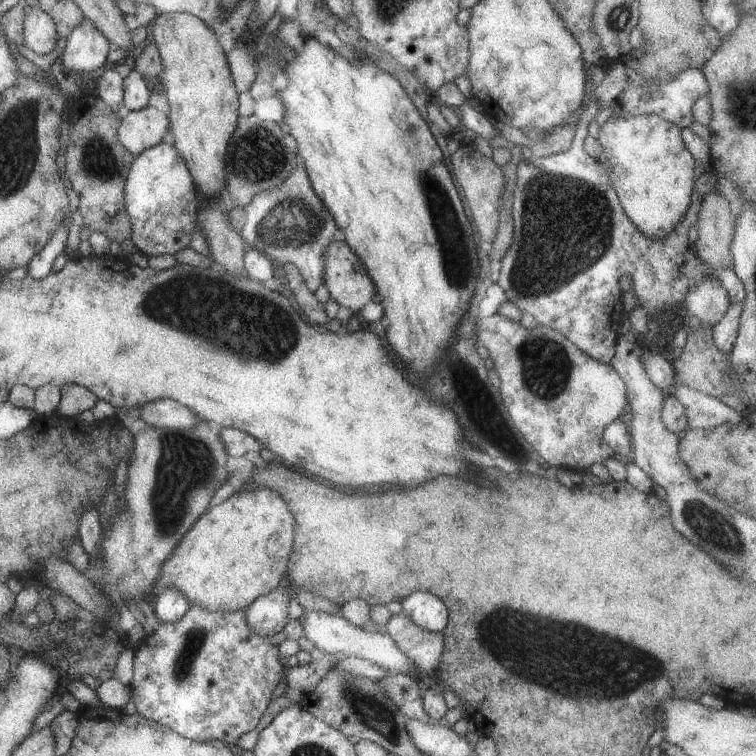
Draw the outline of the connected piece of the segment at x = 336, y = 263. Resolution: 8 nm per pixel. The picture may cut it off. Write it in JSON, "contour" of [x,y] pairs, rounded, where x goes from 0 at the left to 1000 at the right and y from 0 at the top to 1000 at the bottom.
{"contour":[[[438,317],[427,333],[427,376],[435,385],[437,396],[471,415],[485,399],[497,396],[496,381],[475,341],[455,320]]]}

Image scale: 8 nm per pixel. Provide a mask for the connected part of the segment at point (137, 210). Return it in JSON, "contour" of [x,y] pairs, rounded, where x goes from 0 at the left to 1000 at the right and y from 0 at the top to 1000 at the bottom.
{"contour":[[[208,190],[194,196],[179,208],[171,228],[165,235],[163,249],[163,263],[165,267],[165,280],[171,288],[173,310],[171,316],[192,340],[212,339],[216,336],[231,337],[237,331],[247,328],[253,320],[255,307],[261,304],[262,290],[262,254],[259,253],[255,235],[245,220],[242,209],[234,204],[229,190]]]}

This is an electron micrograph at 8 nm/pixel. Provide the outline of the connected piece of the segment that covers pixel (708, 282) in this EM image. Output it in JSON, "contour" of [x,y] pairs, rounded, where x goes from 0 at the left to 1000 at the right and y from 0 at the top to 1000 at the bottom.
{"contour":[[[946,368],[931,369],[922,380],[915,380],[903,394],[907,421],[918,419],[926,429],[943,433],[966,405],[962,386]]]}

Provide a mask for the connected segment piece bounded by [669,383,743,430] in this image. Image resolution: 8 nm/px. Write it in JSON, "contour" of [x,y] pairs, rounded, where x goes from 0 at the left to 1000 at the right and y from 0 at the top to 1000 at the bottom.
{"contour":[[[893,507],[885,521],[903,537],[910,567],[940,567],[959,561],[970,563],[983,556],[972,542],[954,534],[951,529],[903,508]]]}

